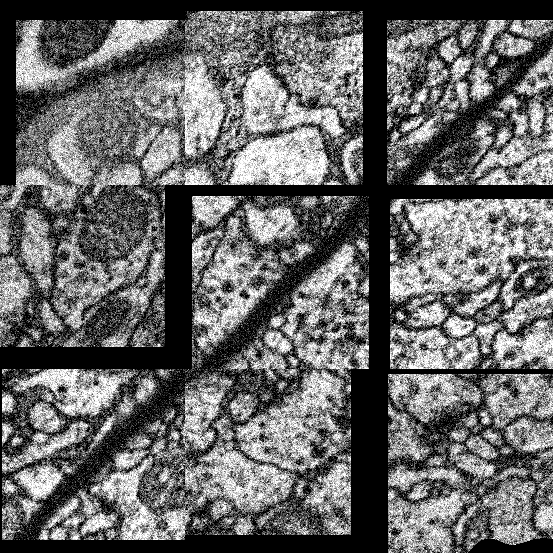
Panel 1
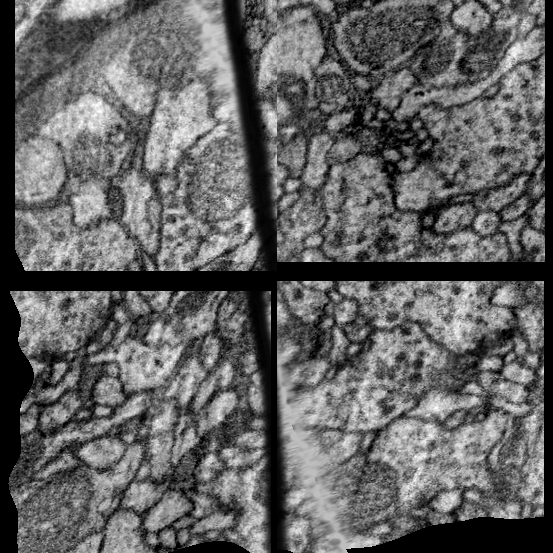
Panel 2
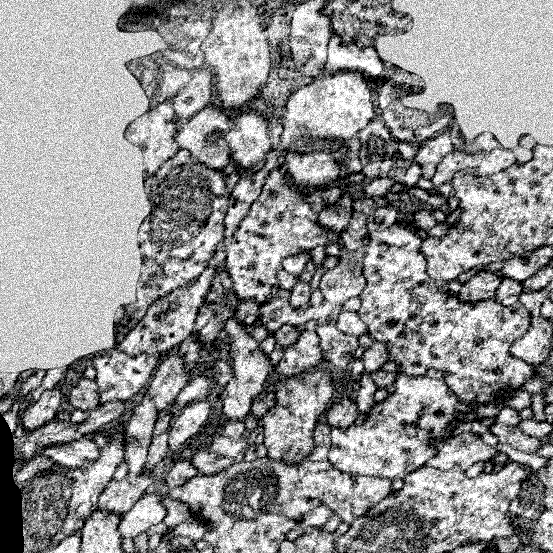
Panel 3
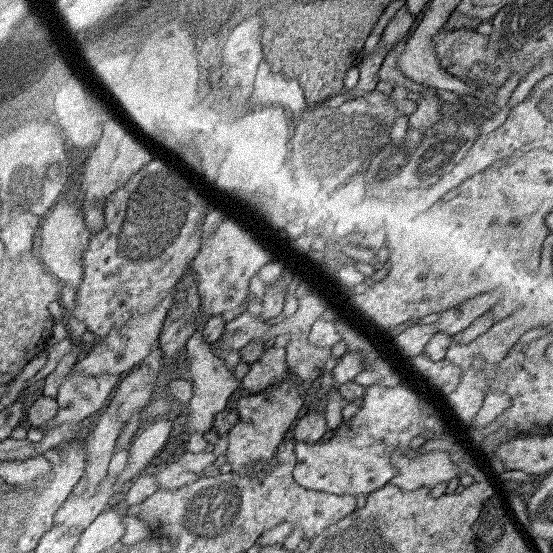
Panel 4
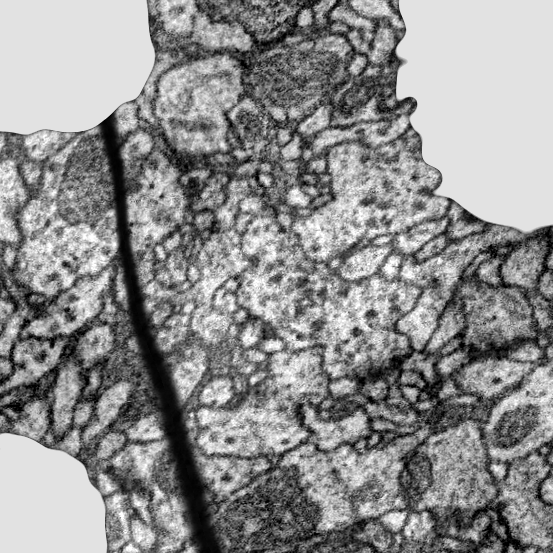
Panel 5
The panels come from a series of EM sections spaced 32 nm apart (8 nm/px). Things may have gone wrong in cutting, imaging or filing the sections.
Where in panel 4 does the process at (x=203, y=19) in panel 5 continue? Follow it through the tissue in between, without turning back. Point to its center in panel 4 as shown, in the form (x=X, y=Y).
(x=268, y=89)

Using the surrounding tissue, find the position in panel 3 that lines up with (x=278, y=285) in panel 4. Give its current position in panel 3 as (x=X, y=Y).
(x=303, y=276)

